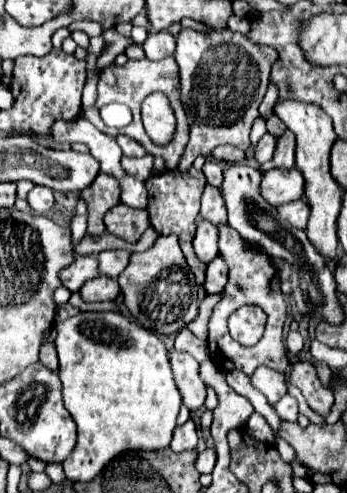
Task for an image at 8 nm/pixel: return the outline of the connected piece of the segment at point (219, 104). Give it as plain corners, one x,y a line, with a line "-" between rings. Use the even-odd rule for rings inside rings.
185,28
177,34
177,48
173,58
179,64
181,102
191,124
189,142
175,170
183,172
191,168
197,156
209,156
213,148
221,144
247,150
251,146
251,124
259,116
257,108
267,92
271,64
279,58
279,54
271,46
253,44
243,34
231,32
229,28
209,34
-
211,48
215,48
215,60
201,60
203,54

